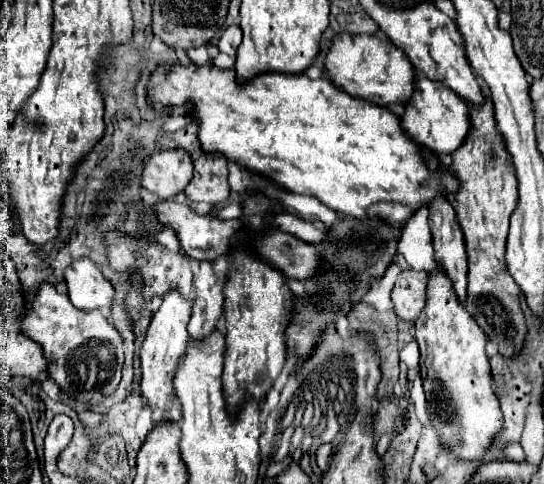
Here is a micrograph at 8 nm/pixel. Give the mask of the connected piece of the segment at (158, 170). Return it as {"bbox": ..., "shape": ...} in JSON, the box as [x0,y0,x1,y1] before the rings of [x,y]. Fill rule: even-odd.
{"bbox":[141,151,191,199],"shape":[[[153,151],[143,161],[141,187],[159,199],[171,199],[191,181],[191,157],[185,151]]]}

